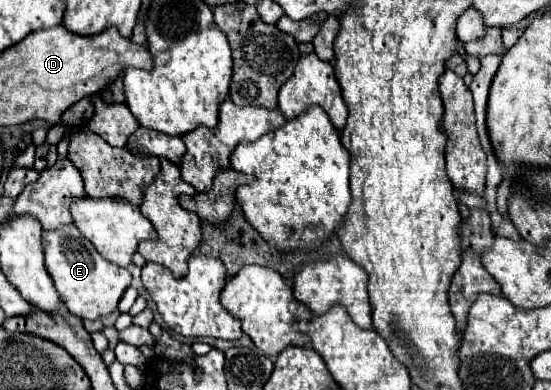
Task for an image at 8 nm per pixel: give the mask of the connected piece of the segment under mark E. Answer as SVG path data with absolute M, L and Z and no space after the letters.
M74 224L62 226L62 230L44 232L42 244L46 268L70 314L82 320L98 320L110 316L118 308L122 294L132 282L132 274L126 268L110 264L106 258L102 258L98 250L80 234L80 230Z

